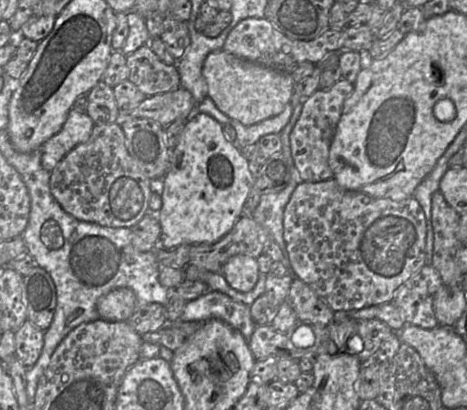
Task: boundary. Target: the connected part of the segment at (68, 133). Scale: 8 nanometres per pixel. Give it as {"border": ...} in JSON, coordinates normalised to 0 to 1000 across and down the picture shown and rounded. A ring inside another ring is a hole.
{"border":[[[154,263],[128,320],[86,359],[90,407],[111,420],[143,373],[188,341],[201,305],[184,273]]]}

